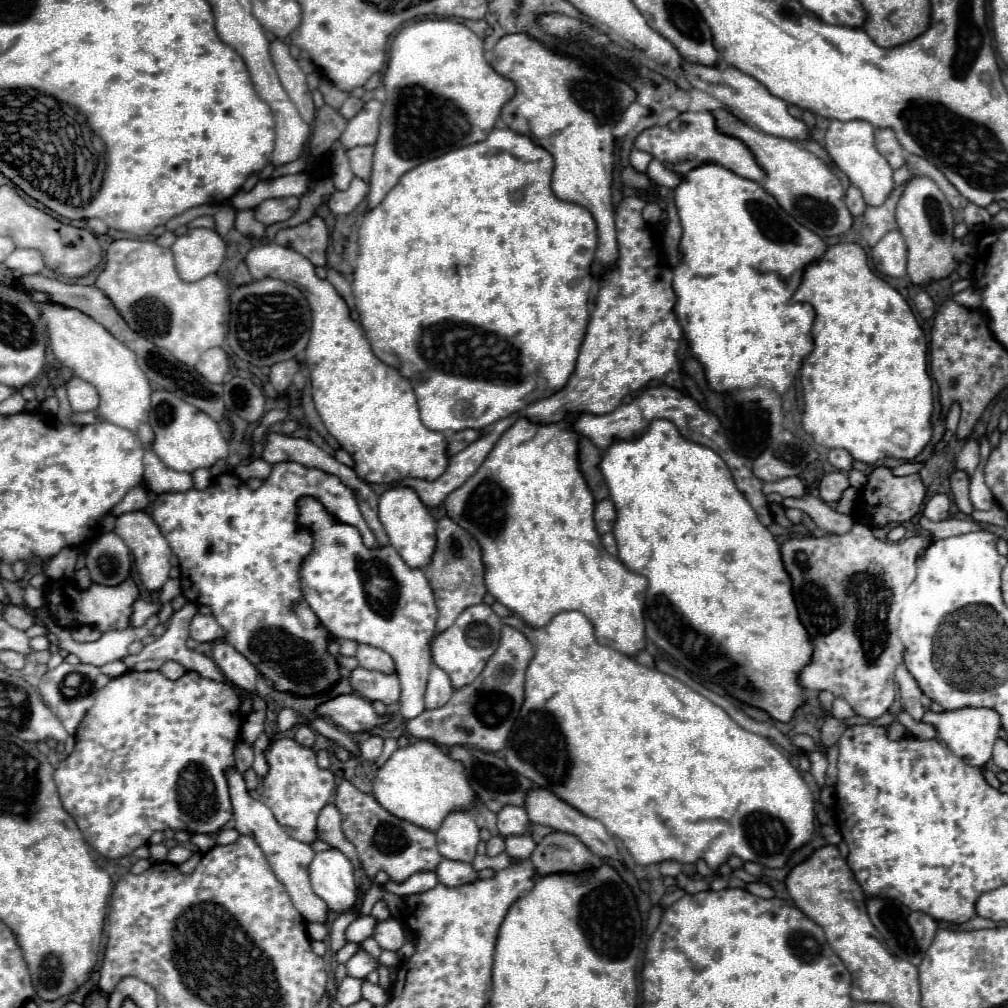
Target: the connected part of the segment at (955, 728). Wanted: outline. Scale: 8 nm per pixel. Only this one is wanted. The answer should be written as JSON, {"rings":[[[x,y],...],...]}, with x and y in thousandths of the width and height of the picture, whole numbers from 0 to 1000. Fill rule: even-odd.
{"rings":[[[972,701],[972,703],[950,703],[950,705],[935,705],[935,707],[927,707],[927,705],[919,705],[917,707],[917,717],[927,719],[931,733],[952,753],[956,753],[956,757],[964,759],[964,761],[976,761],[982,753],[984,753],[984,741],[986,735],[990,733],[990,725],[992,725],[992,709],[984,703]]]}

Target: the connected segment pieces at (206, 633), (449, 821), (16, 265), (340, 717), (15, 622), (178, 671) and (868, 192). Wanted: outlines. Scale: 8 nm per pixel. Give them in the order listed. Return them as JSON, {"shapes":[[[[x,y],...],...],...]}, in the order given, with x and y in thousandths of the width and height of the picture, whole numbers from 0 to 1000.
{"shapes":[[[[194,608],[194,612],[188,618],[188,632],[196,638],[210,638],[214,634],[220,634],[222,630],[222,624],[212,616],[210,610]]],[[[450,805],[433,824],[433,832],[435,844],[440,852],[468,856],[472,850],[472,838],[476,834],[476,822],[466,807]]],[[[16,247],[16,249],[12,249],[12,253],[8,253],[8,257],[4,259],[4,265],[12,267],[18,273],[34,273],[34,271],[40,271],[46,263],[38,249]]],[[[353,688],[349,689],[337,689],[329,695],[323,695],[321,699],[315,701],[317,709],[325,709],[331,713],[331,717],[347,727],[355,725],[369,725],[377,721],[379,717],[387,715],[387,709],[375,709],[367,695],[355,691]]],[[[14,600],[6,602],[4,614],[6,614],[12,622],[16,622],[16,624],[20,624],[20,626],[26,626],[26,624],[30,624],[30,622],[36,618],[34,610],[30,610],[30,608],[26,608],[22,602],[14,602]]],[[[167,656],[167,658],[163,658],[159,666],[161,666],[161,670],[167,672],[167,674],[179,674],[179,670],[185,668],[185,664],[183,664],[179,658],[175,658],[175,656]]],[[[823,120],[819,128],[817,146],[827,162],[837,170],[847,186],[851,186],[861,203],[875,203],[881,191],[887,188],[885,166],[867,146],[867,126],[861,120]]]]}

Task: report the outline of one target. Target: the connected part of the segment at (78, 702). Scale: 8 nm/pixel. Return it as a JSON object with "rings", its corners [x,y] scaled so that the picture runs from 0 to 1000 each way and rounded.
{"rings":[[[62,656],[56,664],[50,664],[44,668],[44,672],[40,674],[40,680],[38,680],[38,686],[44,693],[44,699],[62,715],[62,719],[65,721],[65,725],[69,729],[75,727],[75,721],[79,719],[79,715],[83,713],[83,709],[87,707],[87,703],[91,701],[93,697],[93,676],[95,672],[99,670],[99,662],[95,660],[69,660],[65,656]]]}

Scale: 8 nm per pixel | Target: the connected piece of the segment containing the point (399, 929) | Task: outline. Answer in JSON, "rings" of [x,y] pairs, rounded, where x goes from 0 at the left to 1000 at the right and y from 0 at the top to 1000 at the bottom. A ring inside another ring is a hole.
{"rings":[[[385,912],[385,914],[377,914],[373,918],[373,926],[371,926],[371,932],[375,934],[375,938],[379,941],[385,941],[385,943],[395,943],[401,936],[403,936],[403,930],[401,930],[401,920],[395,912]]]}

